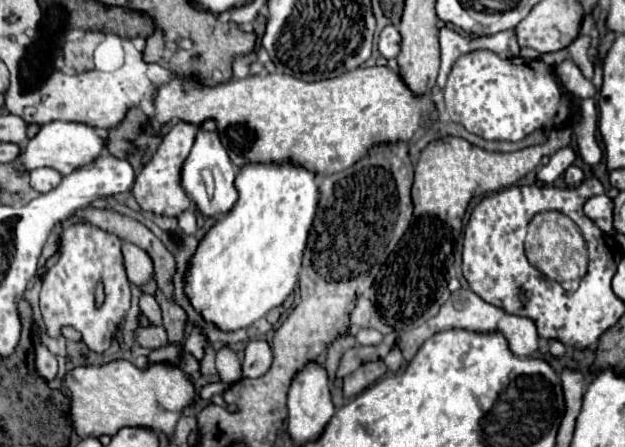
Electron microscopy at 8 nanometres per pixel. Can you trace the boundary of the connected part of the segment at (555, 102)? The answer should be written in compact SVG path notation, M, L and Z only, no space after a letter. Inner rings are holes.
M473 51L467 55L461 55L449 73L447 79L447 91L445 91L445 105L451 121L461 123L469 133L475 133L487 141L521 141L529 133L537 129L551 129L553 123L569 123L573 127L573 133L579 137L585 145L595 145L595 129L597 129L597 105L595 99L571 99L569 93L565 93L555 77L553 67L543 63L545 69L537 71L523 59L501 59L499 55L491 51ZM573 109L579 109L579 119L571 119Z

